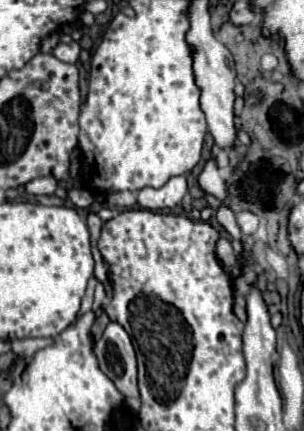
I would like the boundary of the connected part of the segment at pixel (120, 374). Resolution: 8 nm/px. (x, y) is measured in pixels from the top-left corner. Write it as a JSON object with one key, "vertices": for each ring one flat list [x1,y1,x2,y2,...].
{"vertices":[[109,322,103,336,95,342,95,356,99,368,117,390,127,398,139,398,137,390,137,362,129,334,117,322]]}

